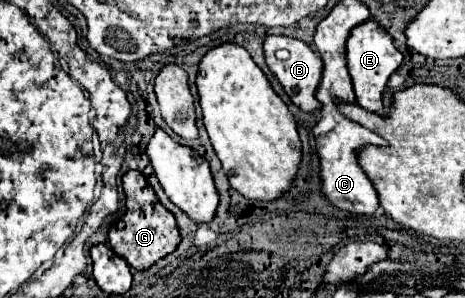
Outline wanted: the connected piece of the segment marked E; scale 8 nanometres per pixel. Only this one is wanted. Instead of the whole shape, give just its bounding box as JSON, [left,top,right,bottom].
[347,19,403,115]

